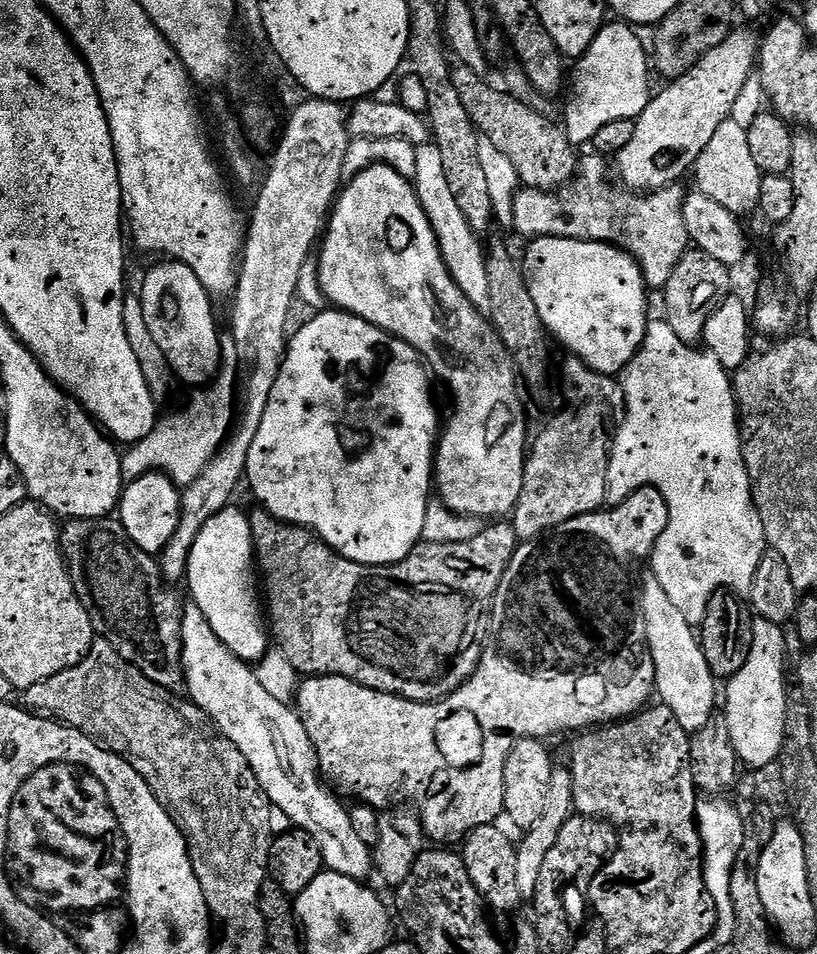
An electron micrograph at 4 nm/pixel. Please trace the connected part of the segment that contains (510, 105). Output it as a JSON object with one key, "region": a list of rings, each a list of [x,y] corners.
{"region":[[[452,64],[452,81],[477,132],[481,137],[490,139],[502,154],[510,158],[523,187],[550,192],[567,184],[575,176],[578,167],[577,149],[557,121],[555,124],[547,120],[538,109],[531,108],[528,100],[520,100],[503,87],[500,89],[487,84],[481,73],[470,70],[470,66],[465,64]]]}

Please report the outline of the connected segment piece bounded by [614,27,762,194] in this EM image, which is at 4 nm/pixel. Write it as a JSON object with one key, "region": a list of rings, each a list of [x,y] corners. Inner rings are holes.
{"region":[[[737,27],[686,74],[665,83],[665,88],[649,99],[646,110],[635,119],[634,138],[614,157],[615,175],[620,175],[619,183],[625,189],[637,194],[656,192],[683,181],[683,176],[695,169],[697,158],[718,126],[731,117],[738,94],[754,74],[761,43],[759,35]]]}

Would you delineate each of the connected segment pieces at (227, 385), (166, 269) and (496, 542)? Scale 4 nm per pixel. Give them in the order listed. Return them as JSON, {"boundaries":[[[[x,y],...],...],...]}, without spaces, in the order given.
{"boundaries":[[[[221,367],[215,379],[200,391],[204,390],[190,397],[188,405],[181,412],[161,415],[150,434],[121,455],[120,465],[126,478],[144,476],[147,472],[162,472],[177,486],[187,486],[199,478],[202,470],[206,470],[216,456],[222,438],[227,437],[234,427],[234,405],[238,400],[237,369]]],[[[164,263],[168,264],[160,264],[149,270],[148,277],[144,280],[144,289],[139,289],[142,314],[146,314],[150,334],[154,334],[158,350],[166,354],[166,362],[173,373],[179,379],[181,376],[188,384],[203,385],[222,364],[220,334],[216,330],[216,316],[212,313],[214,300],[202,286],[202,282],[198,282],[198,274],[194,274],[190,265]]],[[[257,510],[258,512],[252,512],[250,519],[252,521],[252,547],[254,549],[255,559],[258,561],[258,572],[262,577],[262,596],[266,601],[266,616],[270,621],[270,632],[274,637],[275,643],[279,645],[283,654],[290,662],[296,667],[296,671],[303,674],[305,677],[310,676],[345,676],[351,680],[356,680],[359,684],[364,684],[367,688],[377,688],[379,692],[396,692],[403,684],[440,684],[444,680],[444,675],[453,668],[454,671],[460,672],[463,668],[471,669],[475,661],[479,660],[484,645],[488,639],[490,631],[490,617],[492,615],[492,600],[496,596],[498,586],[502,582],[502,574],[506,570],[506,566],[510,562],[510,558],[518,547],[518,537],[516,531],[512,528],[511,523],[508,522],[492,522],[489,528],[481,527],[477,531],[475,536],[471,536],[468,540],[454,540],[451,542],[421,542],[417,544],[416,548],[410,554],[406,554],[406,558],[402,558],[398,562],[393,564],[359,564],[354,562],[350,558],[346,558],[341,552],[336,552],[331,546],[329,546],[321,536],[316,535],[311,528],[304,528],[301,524],[287,524],[285,520],[277,520],[276,517],[269,514],[265,510]]]]}

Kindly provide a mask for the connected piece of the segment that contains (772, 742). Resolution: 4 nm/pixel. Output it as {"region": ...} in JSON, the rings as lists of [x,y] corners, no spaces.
{"region":[[[763,618],[752,624],[752,645],[744,665],[727,681],[728,693],[722,696],[722,715],[730,726],[730,742],[734,742],[737,761],[755,770],[773,763],[782,750],[782,734],[786,730],[786,698],[789,685],[784,685],[785,629]]]}

